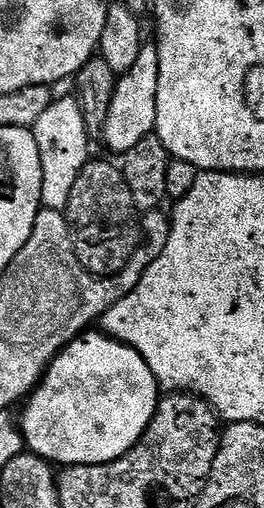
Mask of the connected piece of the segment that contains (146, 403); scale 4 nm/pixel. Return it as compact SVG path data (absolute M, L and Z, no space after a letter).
M92 329L73 340L49 365L35 391L23 404L24 416L19 416L18 426L24 434L24 446L31 454L61 468L93 467L120 459L134 449L161 407L162 392L154 373L150 373L150 365L142 361L133 347Z

